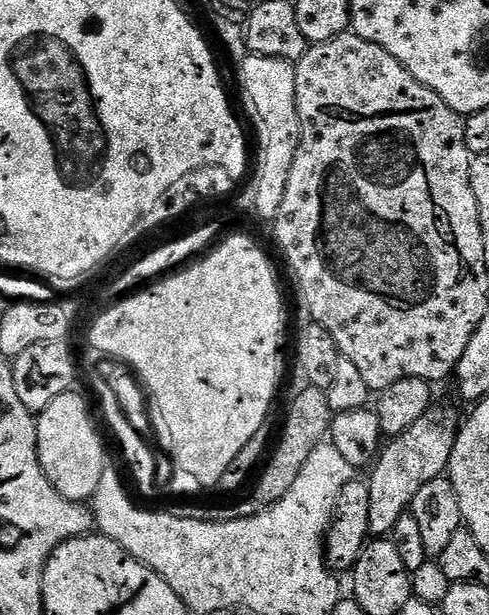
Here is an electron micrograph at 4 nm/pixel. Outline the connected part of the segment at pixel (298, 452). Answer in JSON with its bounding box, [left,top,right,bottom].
[242,388,333,517]

